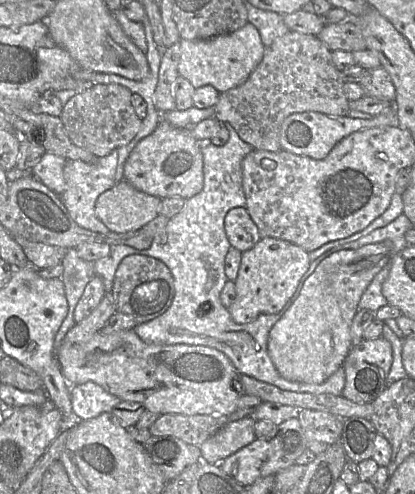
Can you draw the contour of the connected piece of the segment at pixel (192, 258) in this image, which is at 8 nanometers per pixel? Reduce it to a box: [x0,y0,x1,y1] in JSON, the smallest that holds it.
[94,125,345,395]

